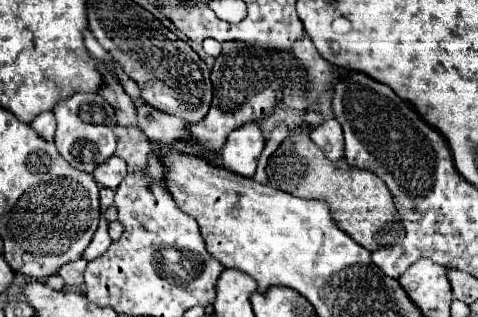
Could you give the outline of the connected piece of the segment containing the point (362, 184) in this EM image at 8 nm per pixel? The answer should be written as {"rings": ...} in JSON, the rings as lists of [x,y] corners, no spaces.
{"rings":[[[291,133],[271,155],[267,165],[269,185],[303,199],[319,199],[329,205],[341,229],[345,229],[359,245],[369,251],[397,245],[405,237],[403,223],[397,219],[397,209],[387,185],[367,169],[353,169],[341,161],[327,161],[317,145],[305,133]]]}

